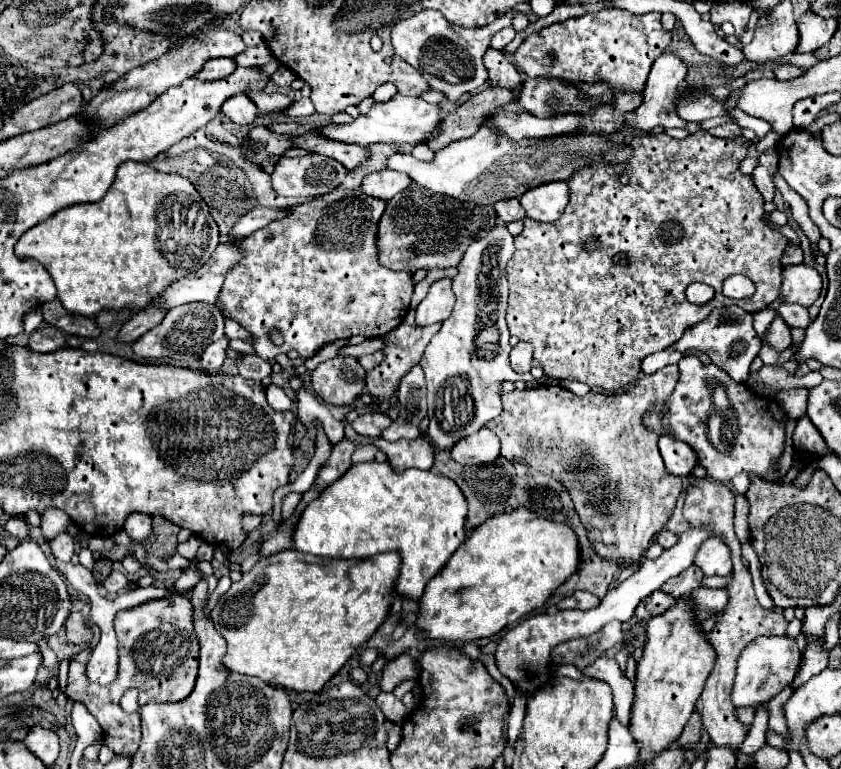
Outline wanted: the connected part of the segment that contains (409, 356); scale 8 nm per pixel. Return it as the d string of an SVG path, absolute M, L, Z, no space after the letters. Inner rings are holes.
M439 322L439 324L431 324L431 326L417 326L417 328L413 328L413 326L409 326L409 324L401 324L401 326L397 326L393 332L389 332L389 336L385 336L385 340L387 340L387 348L383 350L385 360L383 360L377 368L369 370L369 372L367 372L367 378L365 378L367 390L369 390L373 396L383 398L381 412L387 412L387 410L389 410L389 404L387 404L389 396L397 390L399 380L405 376L405 372L409 372L409 368L421 360L425 346L429 344L429 340L435 336L435 332L437 332L439 328L441 328L441 322Z

